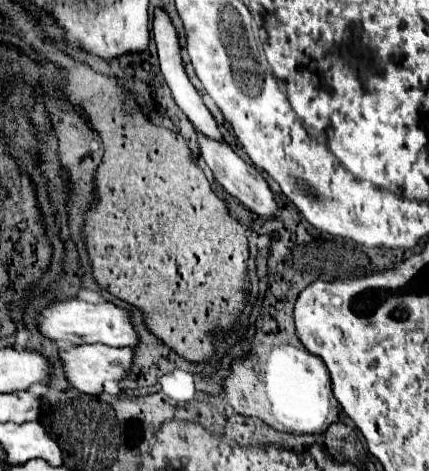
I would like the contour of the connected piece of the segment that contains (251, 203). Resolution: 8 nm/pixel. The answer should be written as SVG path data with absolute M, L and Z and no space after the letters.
M198 134L198 140L200 140L200 148L202 148L202 158L210 166L210 170L214 172L216 182L220 182L224 186L224 190L228 194L232 194L234 198L238 198L250 212L258 214L264 220L274 218L276 212L278 212L278 202L276 202L274 192L270 190L268 182L260 174L260 170L256 166L252 166L252 164L246 164L228 144L220 144L220 142L208 140L208 138L204 138L200 134Z

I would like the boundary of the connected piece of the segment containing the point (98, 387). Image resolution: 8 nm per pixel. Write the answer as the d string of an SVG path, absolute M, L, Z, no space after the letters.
M82 344L68 352L62 350L60 356L64 360L64 370L66 370L66 378L68 378L70 386L74 386L86 394L100 394L104 388L104 382L108 382L108 380L122 382L130 376L130 368L136 358L136 352L132 348L110 348L104 344Z

